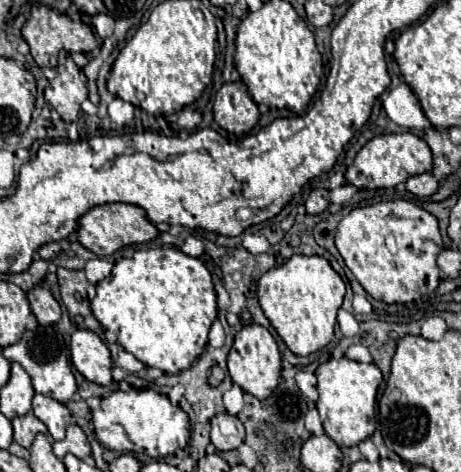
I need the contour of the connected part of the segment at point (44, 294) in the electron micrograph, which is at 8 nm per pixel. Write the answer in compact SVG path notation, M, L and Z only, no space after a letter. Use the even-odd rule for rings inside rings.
M43 284L33 286L27 292L27 298L29 298L31 310L37 316L39 324L43 324L43 326L45 324L55 324L61 318L61 306L59 306L59 302L55 300L53 292L47 286L43 286Z

